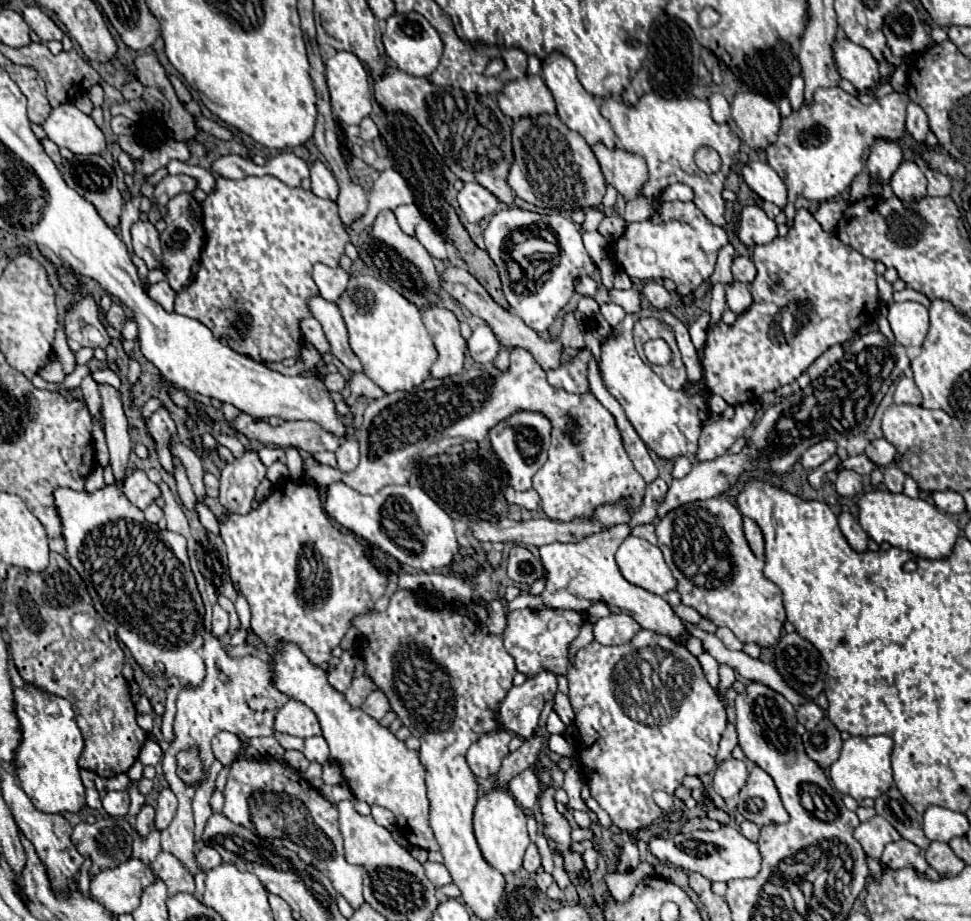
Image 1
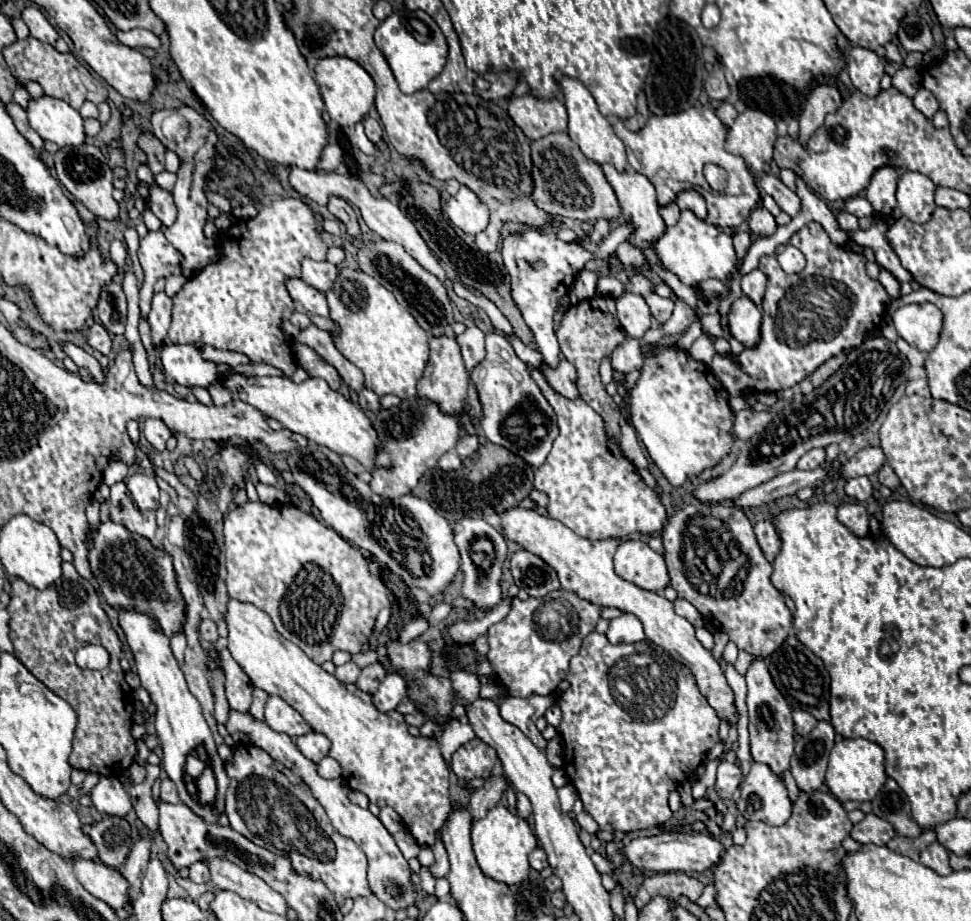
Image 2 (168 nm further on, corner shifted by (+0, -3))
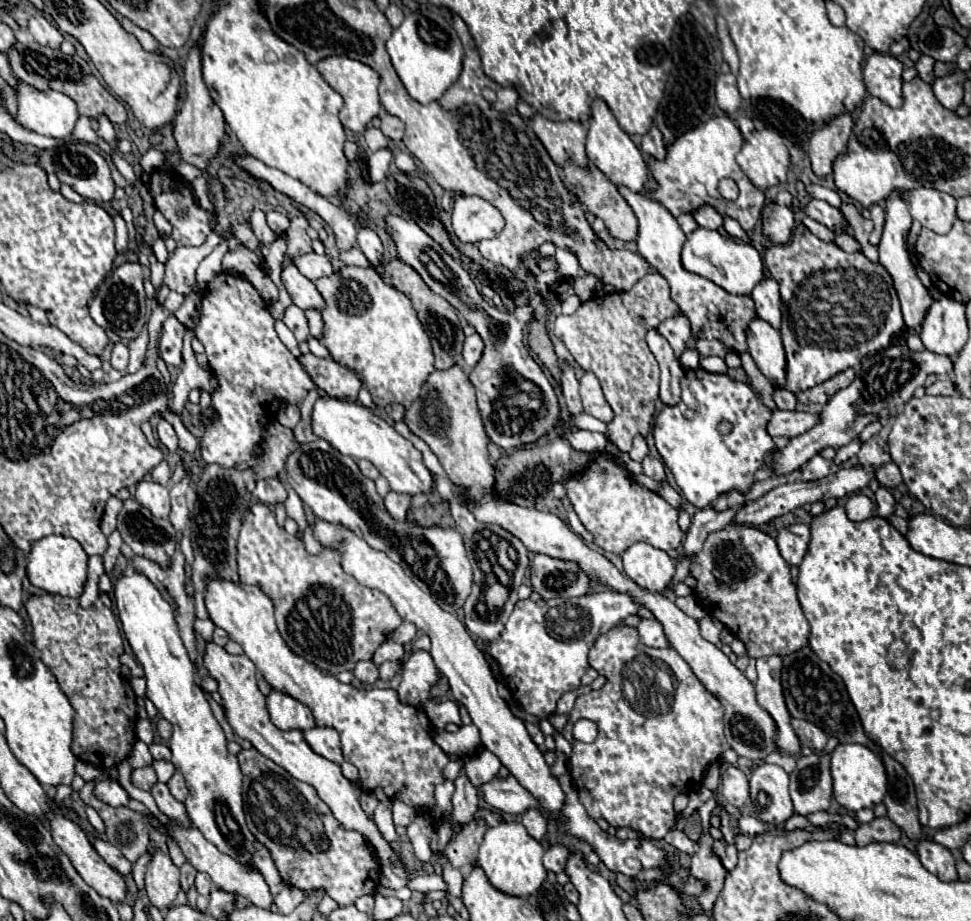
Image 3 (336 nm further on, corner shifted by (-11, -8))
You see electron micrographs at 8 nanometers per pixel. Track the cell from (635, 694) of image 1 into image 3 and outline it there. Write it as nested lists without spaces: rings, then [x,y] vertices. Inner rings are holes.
[[[615,626],[599,636],[589,650],[589,666],[607,676],[607,684],[601,690],[579,696],[563,728],[563,736],[573,746],[569,774],[579,802],[595,820],[605,818],[609,826],[631,826],[649,840],[661,840],[677,822],[673,798],[681,792],[699,790],[707,766],[719,760],[729,748],[723,734],[723,706],[707,692],[691,666],[673,648],[649,648],[641,644],[635,626]],[[581,718],[589,718],[599,726],[599,736],[593,744],[573,738],[573,724]]]

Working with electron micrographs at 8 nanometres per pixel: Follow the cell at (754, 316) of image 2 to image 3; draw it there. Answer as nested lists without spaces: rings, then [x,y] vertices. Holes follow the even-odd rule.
[[[755,318],[747,328],[747,342],[749,342],[749,354],[753,356],[757,368],[763,372],[763,376],[775,386],[785,386],[785,350],[781,344],[781,334],[771,324],[767,324],[761,318]]]

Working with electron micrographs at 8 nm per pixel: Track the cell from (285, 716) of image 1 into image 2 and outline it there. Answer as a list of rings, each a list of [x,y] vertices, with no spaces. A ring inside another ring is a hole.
[[[278,695],[268,697],[266,703],[266,711],[264,711],[266,723],[270,729],[278,731],[278,733],[286,733],[292,739],[300,737],[300,735],[308,735],[312,729],[310,725],[302,719],[302,715],[292,709],[284,699],[280,699]]]

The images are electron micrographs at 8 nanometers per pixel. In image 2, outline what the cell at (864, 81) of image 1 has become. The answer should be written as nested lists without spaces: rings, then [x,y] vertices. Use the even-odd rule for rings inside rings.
[[[850,47],[846,57],[848,75],[852,79],[852,85],[868,95],[876,97],[880,91],[880,79],[884,77],[884,61],[864,47]]]

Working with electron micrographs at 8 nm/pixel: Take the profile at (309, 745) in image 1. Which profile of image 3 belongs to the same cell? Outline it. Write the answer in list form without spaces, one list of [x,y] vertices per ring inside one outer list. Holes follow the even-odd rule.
[[[315,726],[303,732],[305,740],[309,742],[309,746],[313,748],[313,752],[317,752],[319,756],[341,764],[343,762],[343,754],[341,754],[341,742],[339,742],[339,732],[335,732],[335,728],[323,728],[323,726]]]

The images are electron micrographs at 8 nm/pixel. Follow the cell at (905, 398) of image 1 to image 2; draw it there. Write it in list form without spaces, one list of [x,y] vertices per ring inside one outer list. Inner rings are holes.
[[[926,379],[908,381],[908,383],[906,383],[906,395],[920,395],[920,397],[930,397],[930,391],[928,391],[928,383],[926,383]]]

